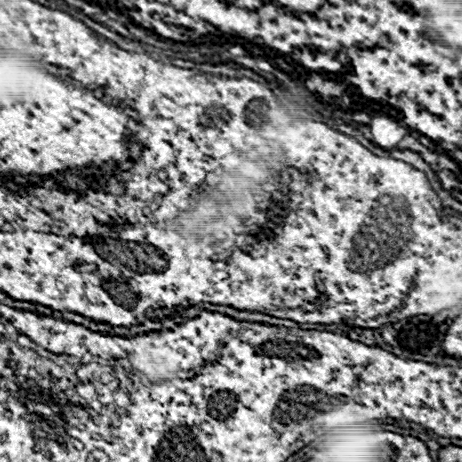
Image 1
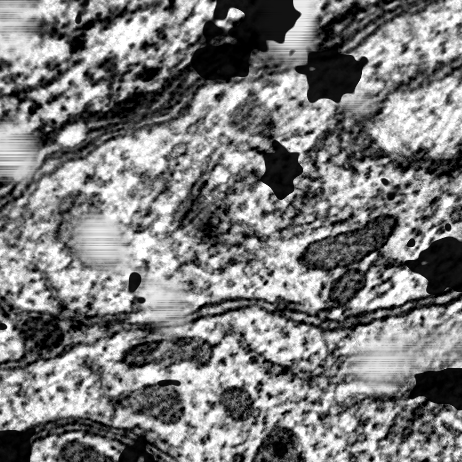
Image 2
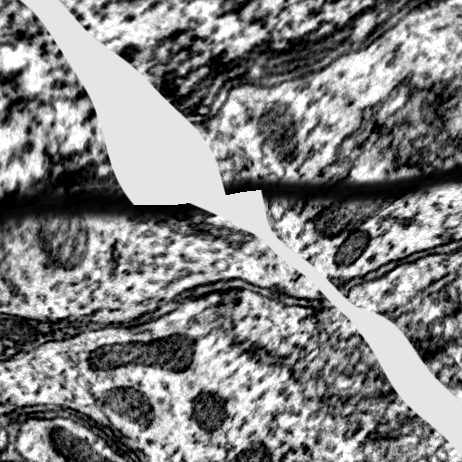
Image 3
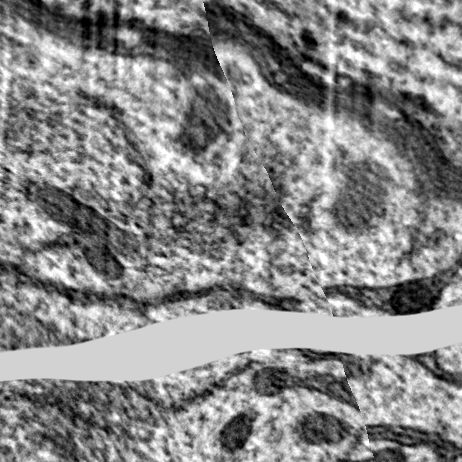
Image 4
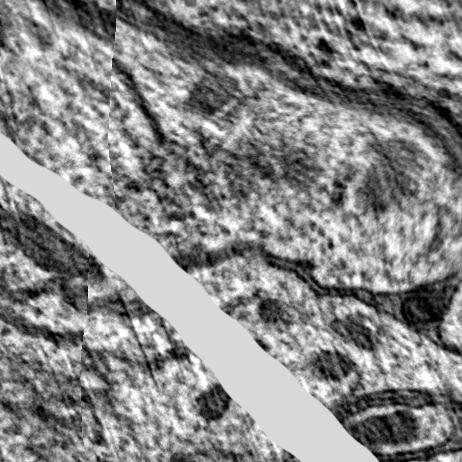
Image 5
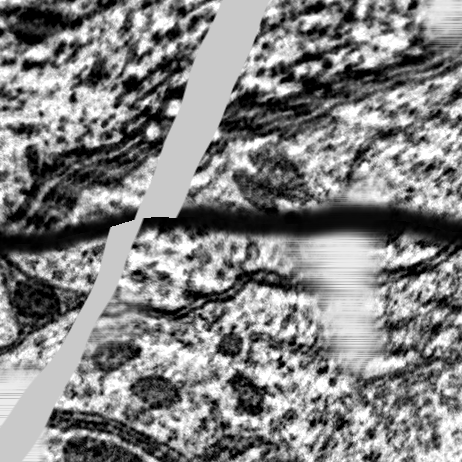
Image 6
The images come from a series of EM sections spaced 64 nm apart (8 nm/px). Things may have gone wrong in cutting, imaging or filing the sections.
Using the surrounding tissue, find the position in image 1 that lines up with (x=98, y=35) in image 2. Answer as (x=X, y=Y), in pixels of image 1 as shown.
(x=363, y=35)

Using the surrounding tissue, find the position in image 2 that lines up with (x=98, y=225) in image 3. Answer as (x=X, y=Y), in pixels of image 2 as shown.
(x=130, y=233)

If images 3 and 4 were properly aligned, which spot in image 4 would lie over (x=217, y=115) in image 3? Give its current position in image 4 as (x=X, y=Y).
(x=266, y=78)

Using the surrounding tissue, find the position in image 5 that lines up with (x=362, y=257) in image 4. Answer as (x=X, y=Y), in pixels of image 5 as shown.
(x=383, y=253)

